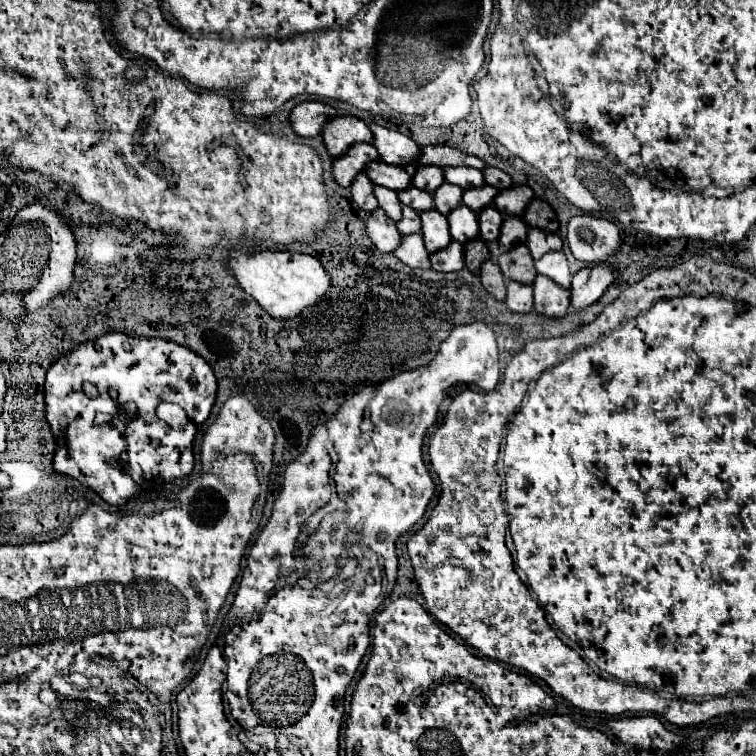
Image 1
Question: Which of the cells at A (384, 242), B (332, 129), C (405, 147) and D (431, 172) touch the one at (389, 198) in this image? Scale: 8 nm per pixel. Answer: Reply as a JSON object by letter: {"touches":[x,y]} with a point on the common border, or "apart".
{"A":{"touches":[386,214]},"B":"apart","C":"apart","D":"apart"}

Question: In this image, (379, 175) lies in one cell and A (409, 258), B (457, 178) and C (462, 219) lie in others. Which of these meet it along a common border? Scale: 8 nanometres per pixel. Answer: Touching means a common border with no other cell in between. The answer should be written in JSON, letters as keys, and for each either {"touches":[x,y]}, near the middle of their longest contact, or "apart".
{"A":"apart","B":"apart","C":"apart"}

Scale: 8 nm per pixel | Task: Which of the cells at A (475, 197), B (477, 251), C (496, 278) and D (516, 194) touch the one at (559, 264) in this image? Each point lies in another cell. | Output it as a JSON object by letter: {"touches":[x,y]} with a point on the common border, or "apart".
{"A":"apart","B":"apart","C":"apart","D":"apart"}

